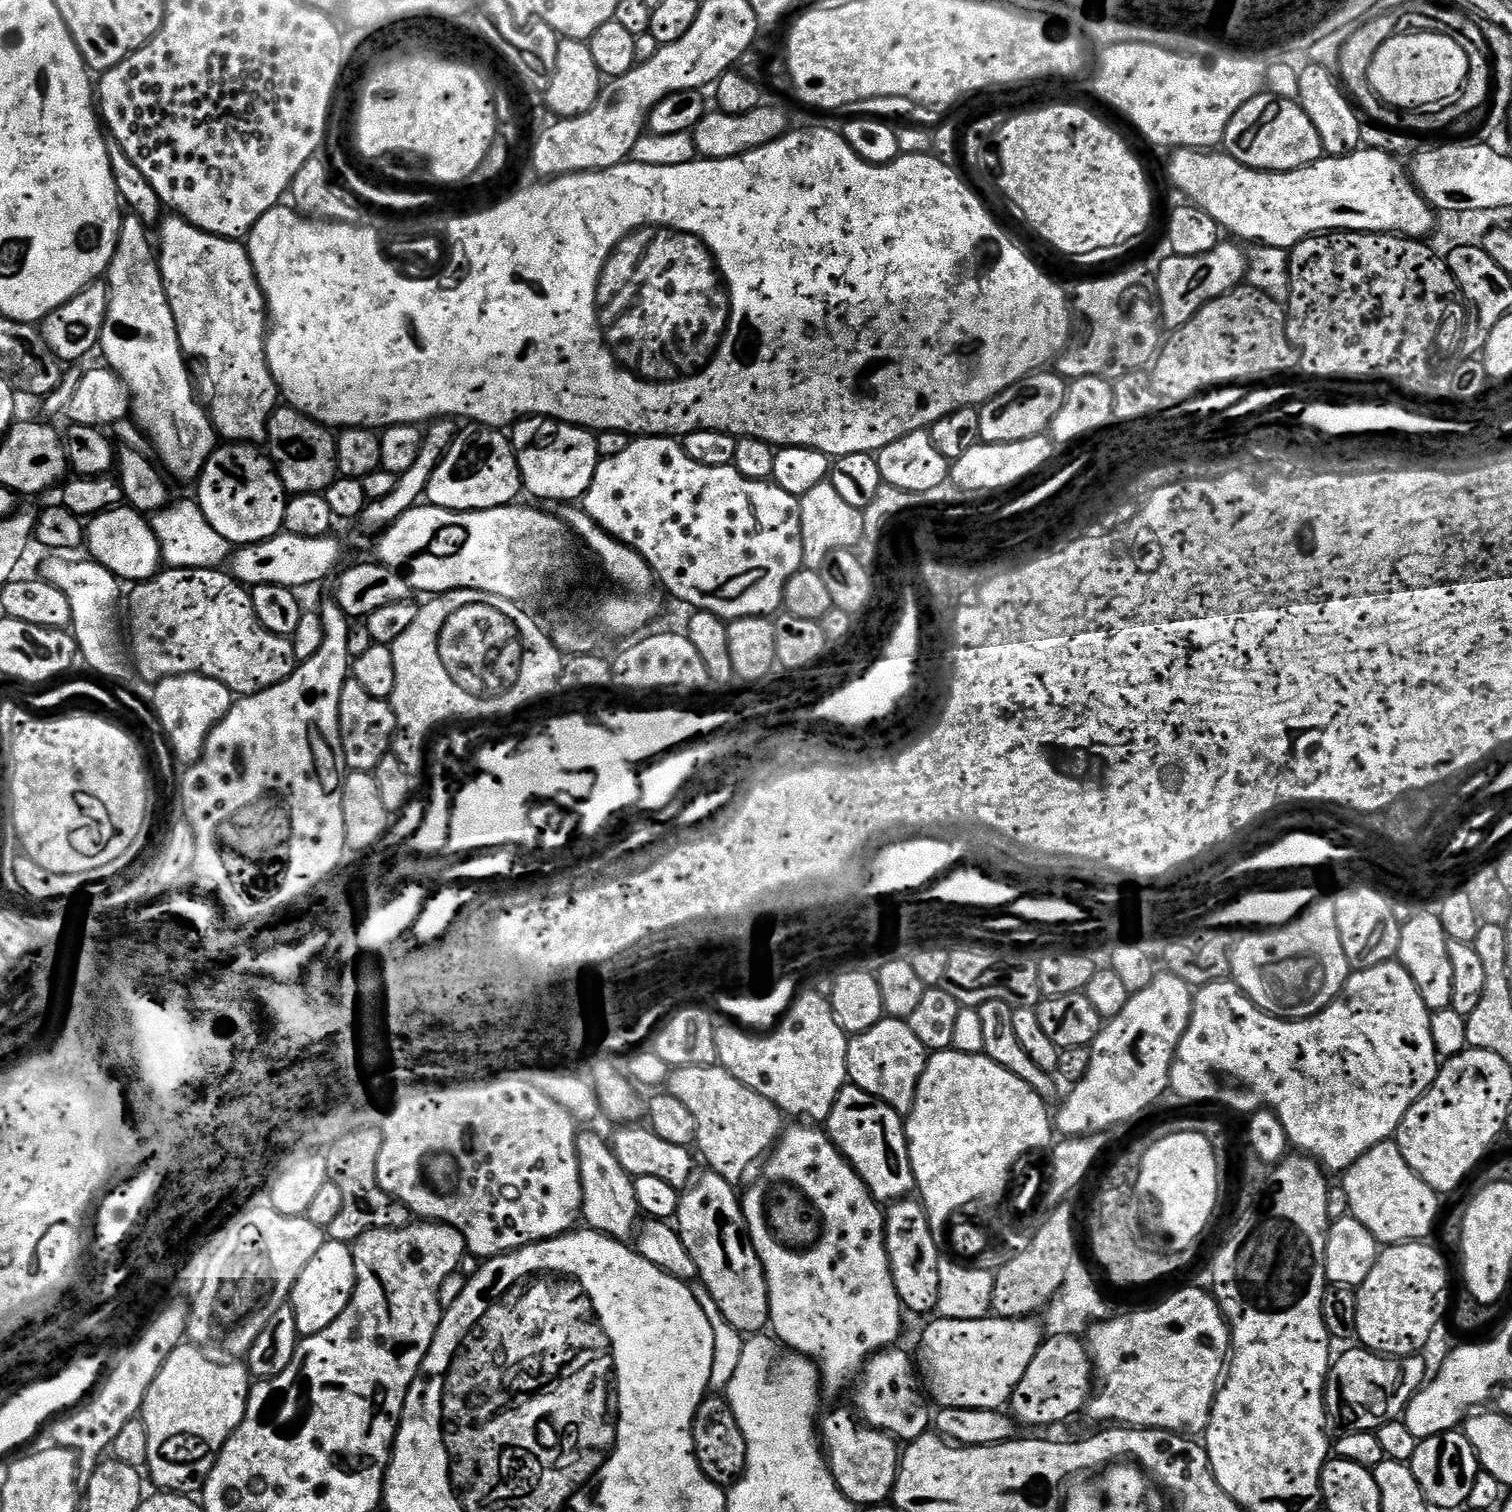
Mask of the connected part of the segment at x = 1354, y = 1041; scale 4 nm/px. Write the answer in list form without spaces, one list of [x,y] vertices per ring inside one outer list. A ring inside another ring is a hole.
[[[1399,962],[1353,971],[1344,983],[1344,989],[1332,1004],[1308,1020],[1280,1020],[1276,1016],[1266,1014],[1261,1008],[1254,1006],[1254,1002],[1250,1002],[1248,995],[1231,978],[1210,982],[1195,989],[1190,1022],[1186,1026],[1186,1034],[1182,1034],[1182,1042],[1178,1042],[1178,1050],[1172,1063],[1170,1088],[1184,1100],[1221,1104],[1224,1108],[1233,1108],[1236,1112],[1244,1112],[1243,1114],[1258,1112],[1263,1108],[1271,1110],[1282,1122],[1288,1135],[1288,1143],[1293,1149],[1299,1150],[1305,1156],[1311,1156],[1329,1173],[1343,1174],[1348,1171],[1351,1164],[1358,1162],[1358,1158],[1362,1158],[1362,1154],[1366,1154],[1366,1150],[1378,1146],[1383,1140],[1393,1139],[1410,1106],[1414,1106],[1414,1102],[1418,1102],[1418,1098],[1422,1098],[1422,1094],[1435,1082],[1436,1075],[1440,1073],[1442,1060],[1436,1054],[1434,1037],[1430,1034],[1431,1017],[1432,1013],[1429,1012],[1426,1002],[1422,1002],[1422,994],[1418,994],[1418,986],[1414,986],[1414,978],[1406,974],[1406,970]]]

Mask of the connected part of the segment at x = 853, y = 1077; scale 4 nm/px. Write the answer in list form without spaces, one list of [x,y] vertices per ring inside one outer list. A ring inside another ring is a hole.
[[[885,1018],[870,1030],[855,1033],[848,1041],[848,1079],[851,1087],[874,1094],[894,1111],[907,1114],[914,1106],[918,1082],[928,1064],[928,1049],[918,1042],[907,1020]]]

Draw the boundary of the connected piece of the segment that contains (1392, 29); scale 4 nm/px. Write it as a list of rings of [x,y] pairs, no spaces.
[[[1392,8],[1389,12],[1382,11],[1380,10],[1375,14],[1369,15],[1367,19],[1357,23],[1343,37],[1345,40],[1344,45],[1340,48],[1340,72],[1338,68],[1338,79],[1346,89],[1347,95],[1354,101],[1355,107],[1365,117],[1368,115],[1370,119],[1377,120],[1378,123],[1385,124],[1388,128],[1396,128],[1400,124],[1401,113],[1397,109],[1385,104],[1377,96],[1375,90],[1372,89],[1372,83],[1368,80],[1368,66],[1372,63],[1374,54],[1383,46],[1387,37],[1395,36],[1403,29],[1400,28],[1404,24],[1404,12],[1402,9]]]

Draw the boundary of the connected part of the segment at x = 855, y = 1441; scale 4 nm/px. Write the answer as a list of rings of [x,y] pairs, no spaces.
[[[853,1409],[825,1411],[818,1420],[818,1439],[824,1449],[834,1482],[851,1504],[888,1504],[900,1469],[901,1445],[887,1432],[870,1427],[854,1415]]]

